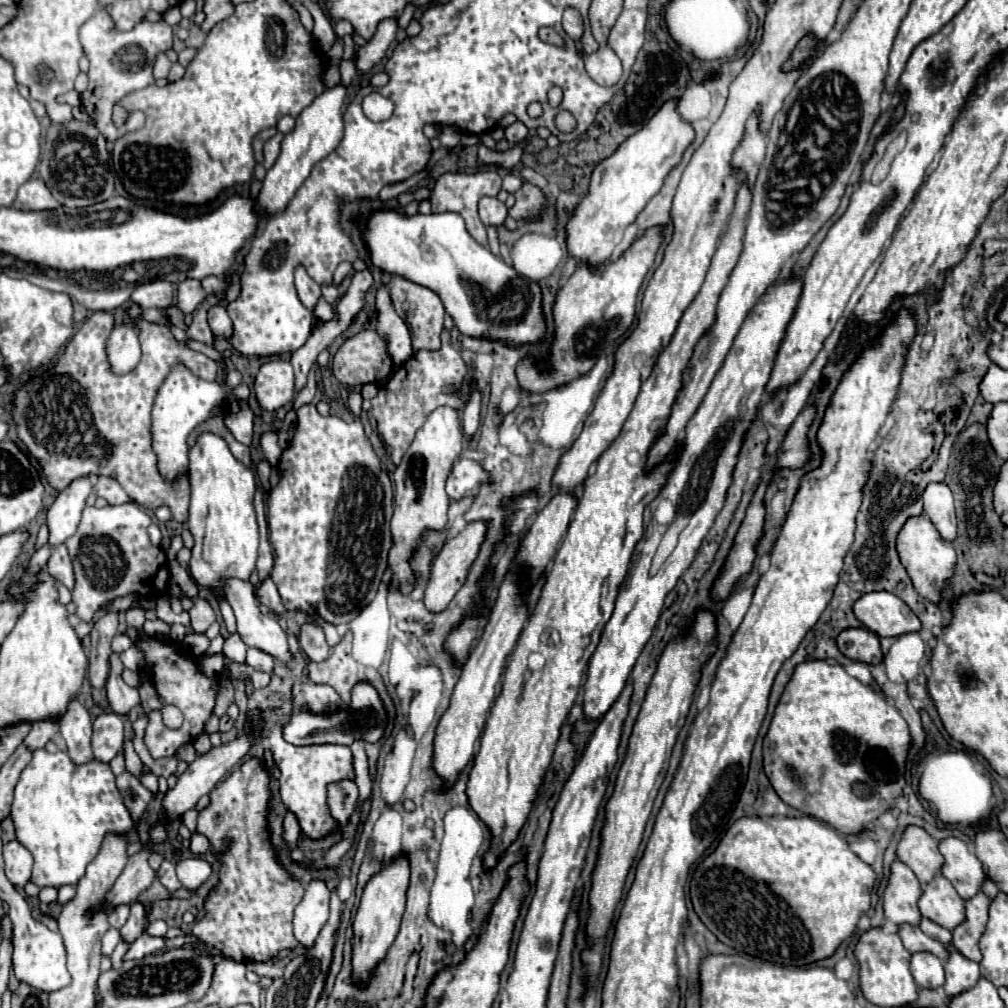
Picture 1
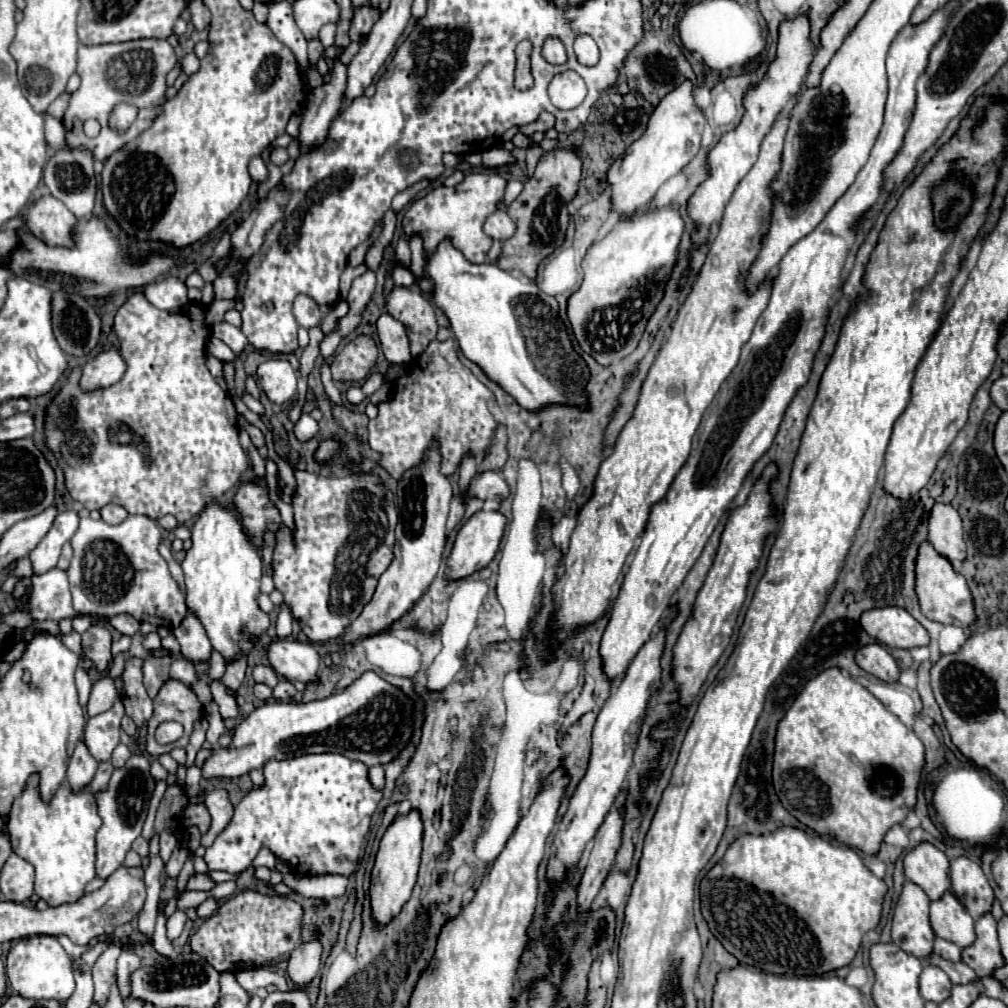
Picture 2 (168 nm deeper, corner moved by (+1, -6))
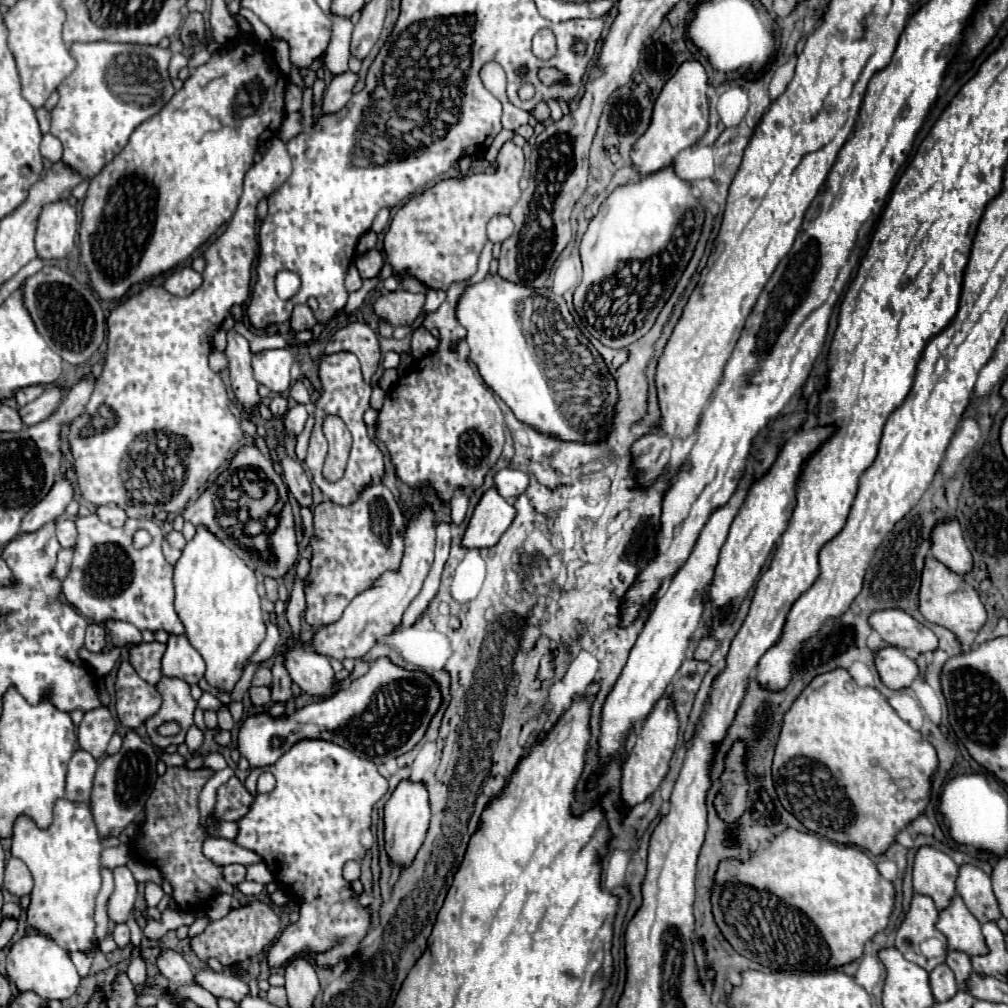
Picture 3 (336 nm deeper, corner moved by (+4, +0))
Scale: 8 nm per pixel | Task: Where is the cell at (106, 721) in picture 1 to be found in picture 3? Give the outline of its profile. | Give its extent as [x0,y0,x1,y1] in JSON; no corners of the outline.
[79,707,115,759]

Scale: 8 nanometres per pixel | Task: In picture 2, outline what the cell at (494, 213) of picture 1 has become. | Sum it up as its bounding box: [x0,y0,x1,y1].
[484,211,514,241]

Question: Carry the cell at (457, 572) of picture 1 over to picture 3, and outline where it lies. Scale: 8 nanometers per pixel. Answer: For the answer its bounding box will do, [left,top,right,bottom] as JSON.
[463,487,517,547]

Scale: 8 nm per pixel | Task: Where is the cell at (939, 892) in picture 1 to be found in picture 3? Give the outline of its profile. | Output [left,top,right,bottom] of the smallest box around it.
[937,895,989,957]

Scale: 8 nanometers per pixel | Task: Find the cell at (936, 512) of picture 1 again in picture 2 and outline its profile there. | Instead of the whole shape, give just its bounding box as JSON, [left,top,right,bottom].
[928,503,966,561]

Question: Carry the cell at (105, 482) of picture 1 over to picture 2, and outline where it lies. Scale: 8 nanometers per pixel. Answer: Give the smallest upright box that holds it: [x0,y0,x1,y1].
[100,503,128,523]

